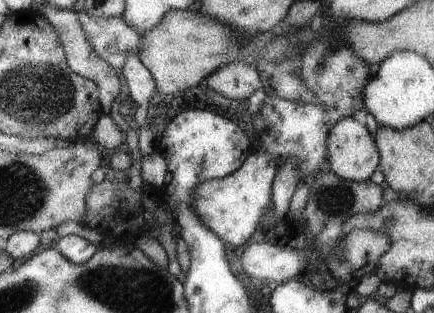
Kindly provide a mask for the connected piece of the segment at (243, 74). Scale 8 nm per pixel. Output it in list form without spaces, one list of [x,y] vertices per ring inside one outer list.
[[[239,61],[226,64],[206,78],[210,88],[231,100],[247,100],[261,88],[261,79],[257,70]]]

